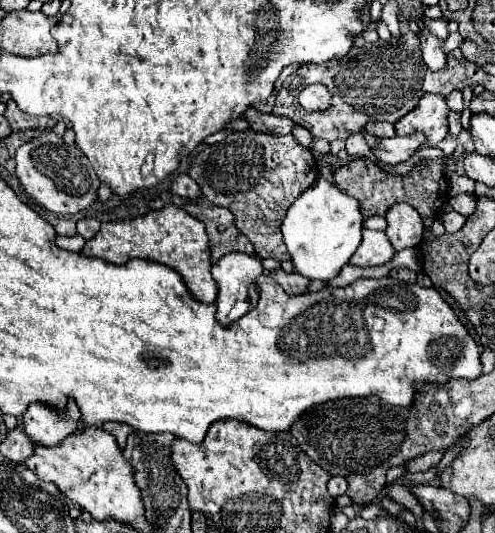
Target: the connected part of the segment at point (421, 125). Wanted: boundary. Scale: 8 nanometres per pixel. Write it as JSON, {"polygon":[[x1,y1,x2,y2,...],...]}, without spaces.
{"polygon":[[427,94,407,116,395,122,395,132,397,134,421,132,425,136,427,146,437,146,449,132,447,112,449,108,445,104,445,96]]}

